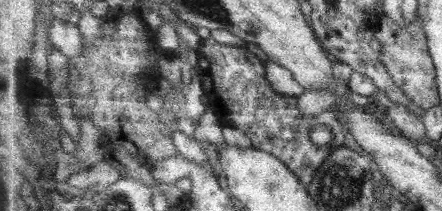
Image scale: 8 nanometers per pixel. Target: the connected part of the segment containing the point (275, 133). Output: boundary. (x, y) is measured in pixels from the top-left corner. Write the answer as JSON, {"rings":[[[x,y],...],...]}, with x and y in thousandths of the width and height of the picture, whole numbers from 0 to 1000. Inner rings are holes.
{"rings":[[[480,175],[452,194],[446,227],[450,360],[459,436],[475,474],[473,502],[518,616],[557,626],[568,692],[633,749],[686,867],[699,877],[731,763],[781,668],[776,578],[758,526],[722,550],[695,550],[674,502],[667,445],[624,427],[604,379],[602,299],[557,223],[505,213]],[[740,592],[756,635],[756,682],[722,701],[704,654],[708,611]]]}

